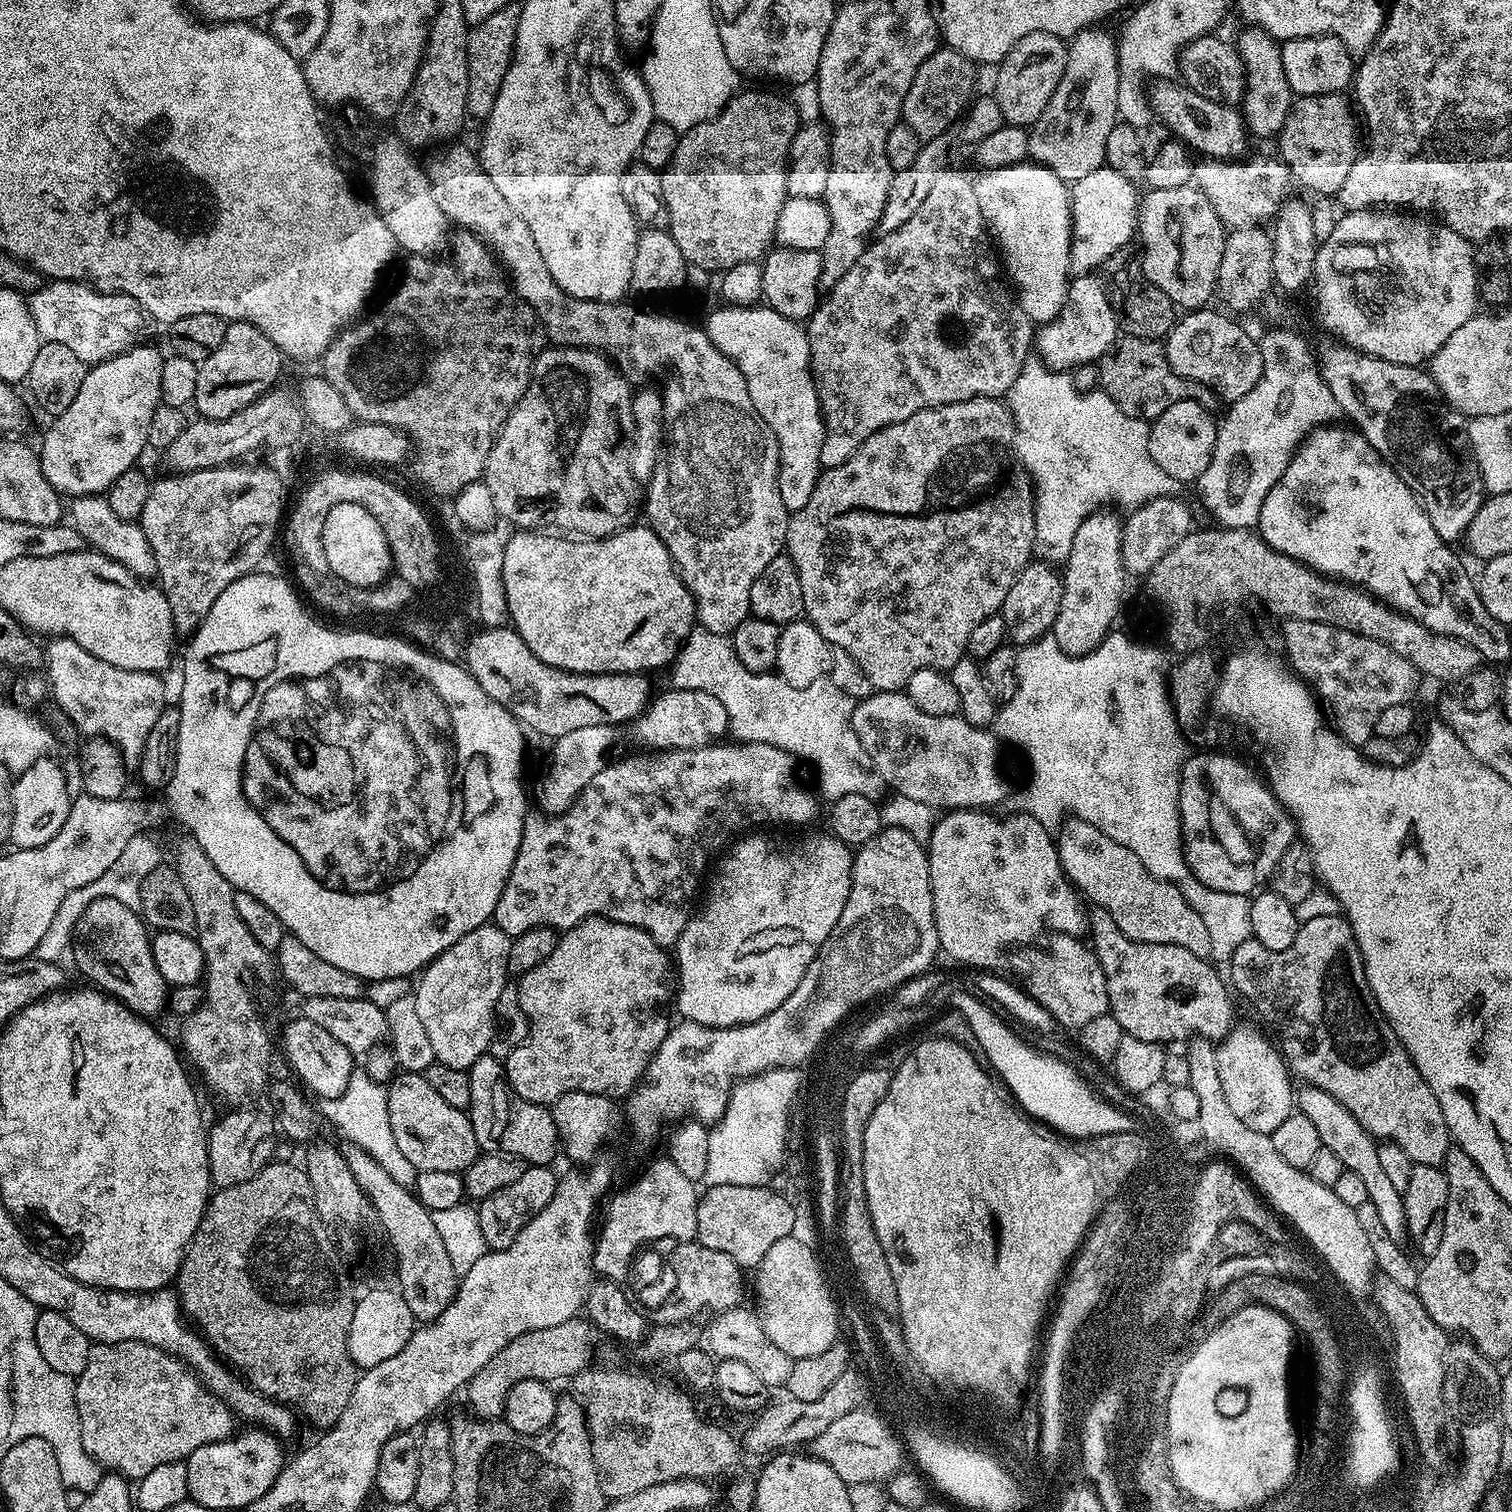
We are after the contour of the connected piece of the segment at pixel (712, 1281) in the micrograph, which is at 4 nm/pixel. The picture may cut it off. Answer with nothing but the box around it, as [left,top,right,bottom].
[651,1241,744,1327]

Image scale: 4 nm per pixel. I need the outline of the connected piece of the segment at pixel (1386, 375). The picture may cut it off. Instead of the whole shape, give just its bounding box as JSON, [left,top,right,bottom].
[1318,342,1486,542]

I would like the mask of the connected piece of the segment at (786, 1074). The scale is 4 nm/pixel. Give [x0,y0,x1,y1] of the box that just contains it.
[708,1068,797,1186]

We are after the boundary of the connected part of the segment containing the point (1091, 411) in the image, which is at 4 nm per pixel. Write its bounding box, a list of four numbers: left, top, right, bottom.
[1006,359,1181,566]

